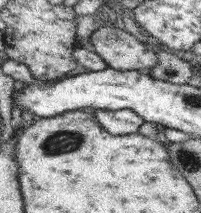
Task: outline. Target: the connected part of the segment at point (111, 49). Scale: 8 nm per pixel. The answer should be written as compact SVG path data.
M97 23L97 30L91 34L89 43L112 69L148 72L159 64L159 55L147 50L141 40L123 27Z

